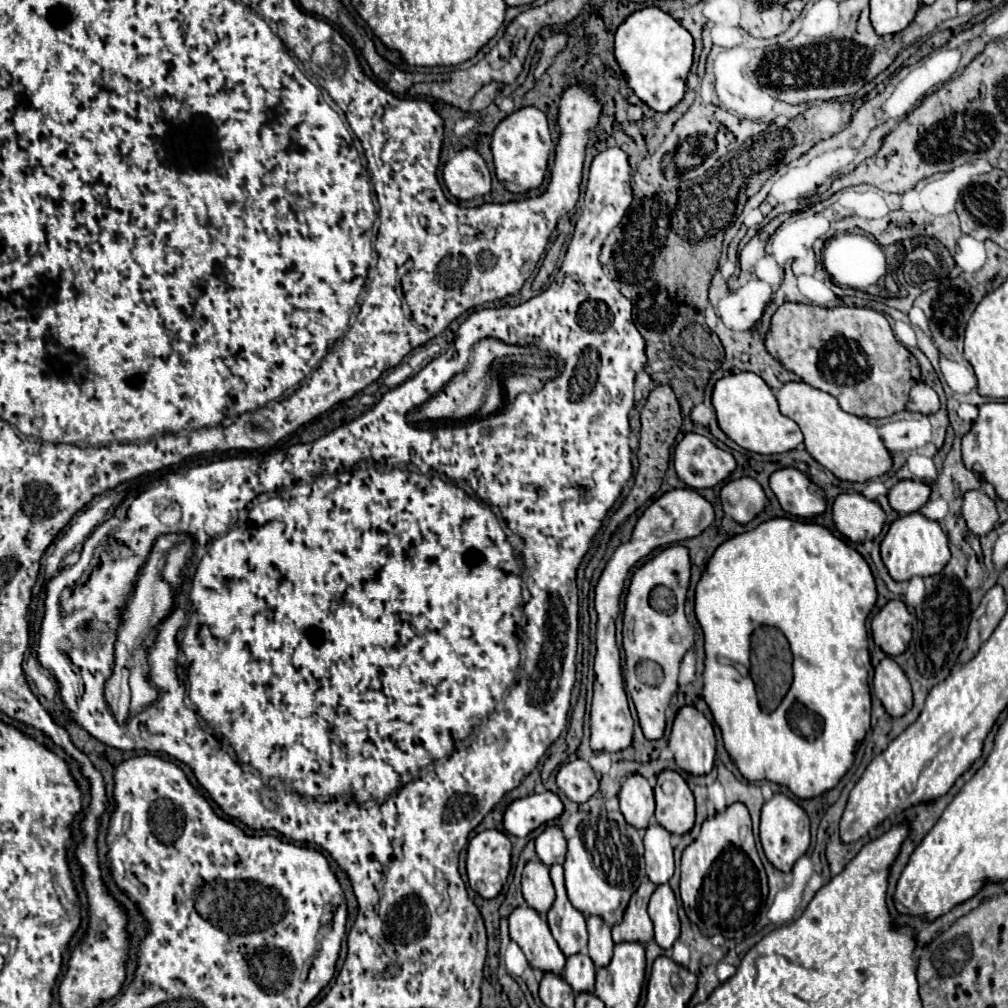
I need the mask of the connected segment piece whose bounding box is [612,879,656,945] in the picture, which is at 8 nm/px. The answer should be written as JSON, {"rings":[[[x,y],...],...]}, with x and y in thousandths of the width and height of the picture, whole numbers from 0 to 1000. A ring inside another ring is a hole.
{"rings":[[[639,872],[637,878],[633,880],[633,884],[627,888],[625,898],[621,902],[621,908],[617,912],[617,916],[607,920],[607,932],[609,936],[645,936],[649,932],[649,924],[647,924],[647,914],[643,910],[643,894],[649,886],[649,876],[645,872]]]}

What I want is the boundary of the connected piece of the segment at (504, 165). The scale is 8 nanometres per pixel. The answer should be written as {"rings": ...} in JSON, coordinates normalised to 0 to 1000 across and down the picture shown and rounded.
{"rings":[[[520,106],[510,110],[490,128],[490,134],[488,134],[490,170],[494,180],[506,191],[522,191],[522,189],[534,188],[544,168],[546,148],[548,148],[548,138],[546,138],[542,114],[532,106]]]}

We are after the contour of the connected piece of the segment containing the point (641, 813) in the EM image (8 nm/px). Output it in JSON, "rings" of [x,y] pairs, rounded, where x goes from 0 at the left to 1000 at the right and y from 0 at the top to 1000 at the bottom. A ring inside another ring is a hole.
{"rings":[[[625,769],[613,791],[619,813],[631,822],[641,822],[649,809],[649,787],[645,777],[637,769]]]}

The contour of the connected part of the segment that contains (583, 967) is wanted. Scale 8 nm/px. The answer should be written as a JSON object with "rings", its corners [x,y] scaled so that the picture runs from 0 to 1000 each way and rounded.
{"rings":[[[571,945],[563,949],[560,959],[560,973],[567,979],[569,985],[587,985],[589,983],[589,955],[583,947]]]}

